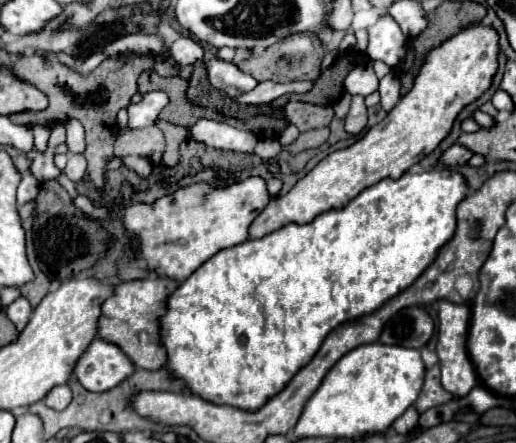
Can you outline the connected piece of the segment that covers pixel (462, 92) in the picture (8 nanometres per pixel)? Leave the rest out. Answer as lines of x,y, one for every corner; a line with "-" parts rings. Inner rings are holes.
482,23
462,29
458,35
432,49
422,65
414,87
396,103
384,121
374,125
354,145
330,153
306,177
302,177
286,195
274,197
252,221
250,239
260,239
288,223
310,223
316,215
342,209
366,187
380,179
398,179
414,163
430,155
450,133
456,115
464,105
476,101
492,83
498,69
498,35

